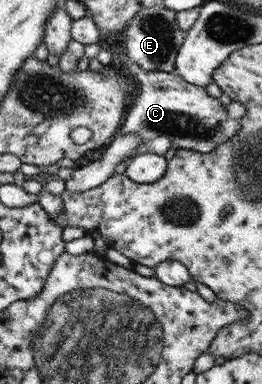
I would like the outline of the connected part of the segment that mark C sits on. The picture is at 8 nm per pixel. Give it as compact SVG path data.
M125 61L125 69L138 87L129 99L116 135L135 133L145 145L155 137L167 137L181 149L209 153L215 150L215 146L237 134L239 119L230 118L225 105L219 99L208 96L203 87L191 85L175 73L143 71L131 61Z

